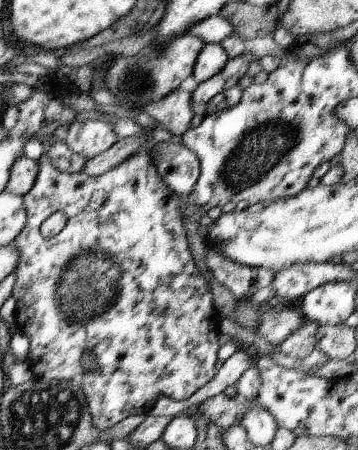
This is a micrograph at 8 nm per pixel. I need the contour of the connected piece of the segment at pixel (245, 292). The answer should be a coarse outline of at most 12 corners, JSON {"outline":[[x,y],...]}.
{"outline":[[207,251],[205,265],[239,302],[250,295],[255,268]]}

